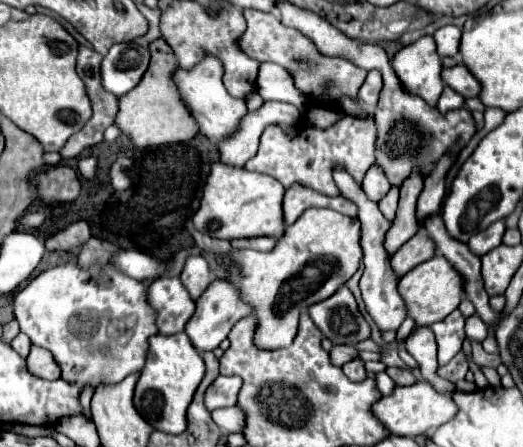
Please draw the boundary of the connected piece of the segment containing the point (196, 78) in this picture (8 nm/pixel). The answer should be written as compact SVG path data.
M207 56L205 60L201 60L193 70L179 68L173 76L173 80L179 86L179 92L181 92L181 98L183 98L185 106L189 108L189 112L193 114L193 118L199 124L199 132L205 134L215 144L221 142L221 138L229 138L231 134L235 134L237 126L241 124L241 118L245 118L245 114L247 114L245 100L233 98L225 90L223 82L221 82L221 76L223 76L223 66L213 56Z

